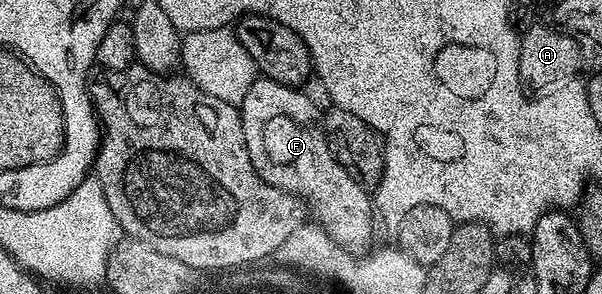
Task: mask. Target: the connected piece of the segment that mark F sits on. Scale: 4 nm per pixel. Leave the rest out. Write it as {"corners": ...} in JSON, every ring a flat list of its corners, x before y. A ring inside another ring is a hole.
{"corners":[[259,77,251,85,251,89,247,89,247,93,241,98,239,110,241,113,241,120,243,121,243,137,247,141,247,153,251,153,251,165,255,165,255,169,263,181,267,181,271,185,275,185,279,189,283,189,287,193,297,196,297,198,305,204,308,214,312,216,315,222,321,226,327,234,337,236,337,239,342,241,342,243,349,243,349,247,359,248,372,242,374,238,372,235,373,219,375,223,375,208,370,192,362,187,359,181,355,181,355,177,351,177,351,173,347,173,347,169,343,169,343,165,339,165,339,161,333,156,325,140,325,128,322,120,319,118,319,111,317,115,316,105,301,92,301,89,288,83,276,83,273,79]]}

